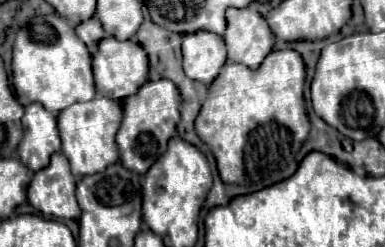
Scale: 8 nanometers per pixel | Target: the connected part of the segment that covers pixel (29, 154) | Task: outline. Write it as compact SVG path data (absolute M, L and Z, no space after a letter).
M39 102L25 106L23 116L23 140L17 146L17 154L33 172L49 164L49 156L61 148L55 114L45 110Z

